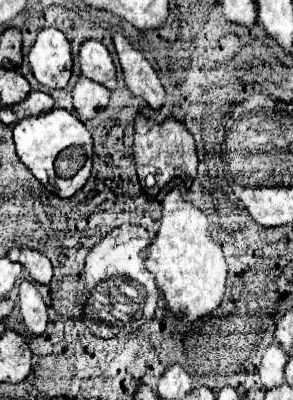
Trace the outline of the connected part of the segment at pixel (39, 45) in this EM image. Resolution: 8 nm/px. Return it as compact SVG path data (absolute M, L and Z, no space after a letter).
M42 27L38 39L28 53L30 69L34 77L46 87L66 87L72 71L70 43L62 31L54 27Z

